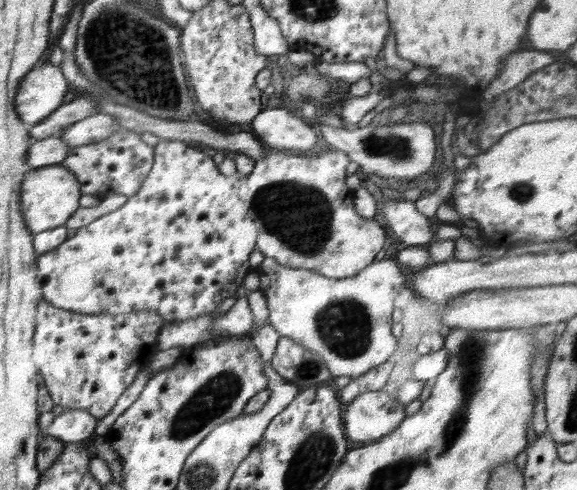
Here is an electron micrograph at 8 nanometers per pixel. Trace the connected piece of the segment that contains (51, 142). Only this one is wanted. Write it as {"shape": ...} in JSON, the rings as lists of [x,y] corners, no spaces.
{"shape":[[[47,137],[37,140],[27,153],[27,162],[32,170],[52,164],[60,164],[67,158],[69,146],[62,138]]]}

